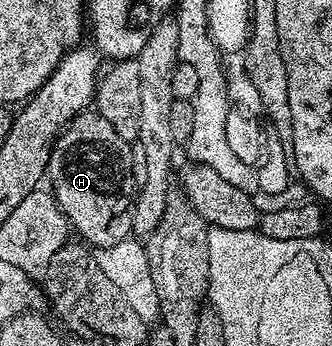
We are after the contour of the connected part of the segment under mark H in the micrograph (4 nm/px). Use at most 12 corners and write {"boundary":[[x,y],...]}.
{"boundary":[[98,111],[55,138],[46,172],[88,246],[132,236],[132,142]]}

